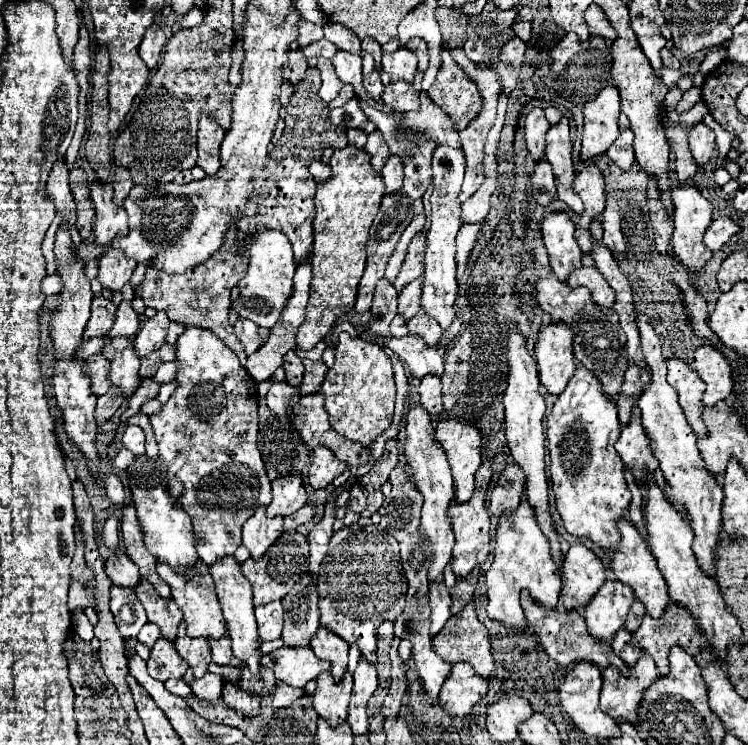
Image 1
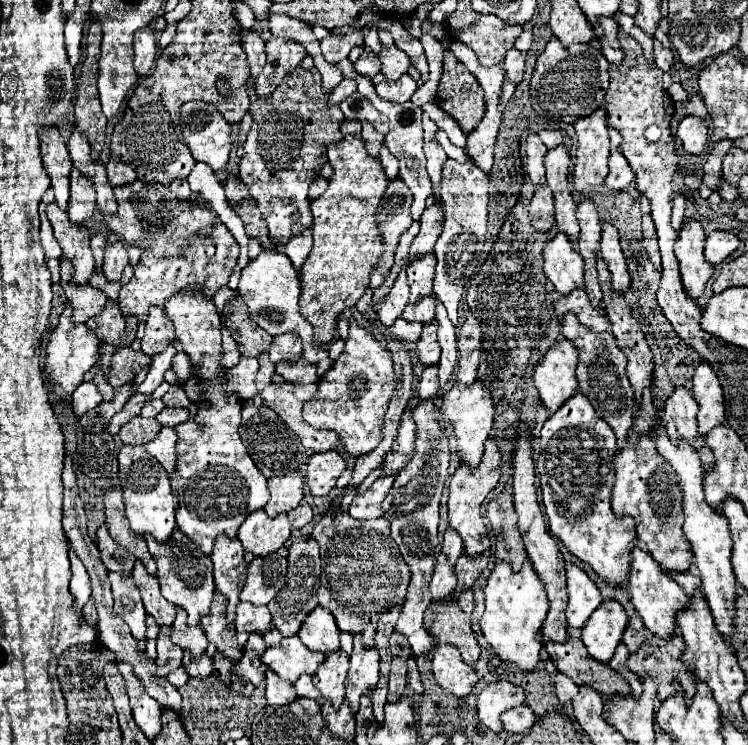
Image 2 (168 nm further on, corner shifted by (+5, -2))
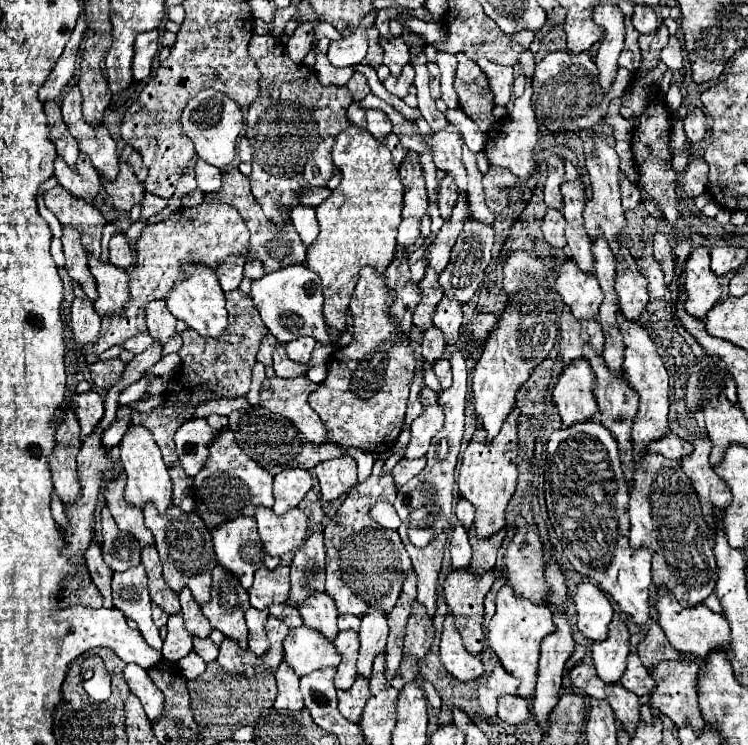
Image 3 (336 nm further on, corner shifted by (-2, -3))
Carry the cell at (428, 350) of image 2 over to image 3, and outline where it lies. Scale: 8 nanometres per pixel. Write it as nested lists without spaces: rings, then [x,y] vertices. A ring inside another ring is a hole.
[[[443,298],[437,306],[437,312],[433,316],[433,326],[439,328],[445,334],[445,344],[455,344],[459,338],[459,326],[461,326],[461,304],[455,300]]]

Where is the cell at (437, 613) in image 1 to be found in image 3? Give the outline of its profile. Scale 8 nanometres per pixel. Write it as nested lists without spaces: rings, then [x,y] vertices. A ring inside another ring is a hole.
[[[459,522],[455,524],[455,532],[453,532],[453,538],[451,538],[449,550],[451,550],[451,568],[453,570],[461,570],[461,568],[469,566],[471,546],[469,546],[469,540],[467,540],[467,530]]]

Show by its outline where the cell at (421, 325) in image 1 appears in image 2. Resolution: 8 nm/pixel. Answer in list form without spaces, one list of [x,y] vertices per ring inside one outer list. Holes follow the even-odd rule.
[[[426,295],[426,297],[420,297],[416,303],[406,305],[402,317],[406,321],[430,323],[434,319],[434,315],[436,315],[436,297],[434,295]]]

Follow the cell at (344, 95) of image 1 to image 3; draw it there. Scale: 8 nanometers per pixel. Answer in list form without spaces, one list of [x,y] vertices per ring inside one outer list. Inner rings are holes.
[[[355,72],[355,74],[351,76],[351,80],[349,80],[347,88],[349,88],[349,92],[351,92],[351,96],[353,96],[353,100],[355,100],[355,102],[363,100],[363,98],[371,92],[371,90],[369,90],[369,84],[365,82],[365,76],[363,76],[363,74],[359,74],[359,72]]]

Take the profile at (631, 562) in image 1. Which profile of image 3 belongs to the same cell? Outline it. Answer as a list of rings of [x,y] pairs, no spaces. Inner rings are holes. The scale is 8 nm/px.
[[[665,586],[655,588],[655,610],[657,610],[657,622],[663,628],[669,644],[675,650],[685,652],[685,654],[693,654],[693,656],[705,656],[717,648],[727,650],[729,626],[727,626],[727,620],[723,618],[723,614],[715,614],[705,604],[685,608],[673,598],[673,594],[669,594],[669,590],[665,590]]]

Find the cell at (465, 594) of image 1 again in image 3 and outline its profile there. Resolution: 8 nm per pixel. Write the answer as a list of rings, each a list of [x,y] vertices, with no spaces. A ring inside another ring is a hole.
[[[473,528],[469,530],[469,542],[471,542],[471,548],[473,548],[473,558],[471,558],[471,564],[469,564],[469,572],[473,572],[473,576],[481,576],[481,574],[493,570],[497,550],[499,550],[503,538],[505,538],[505,530],[501,530],[499,534],[495,534],[493,538],[487,538],[487,540],[477,538]]]

